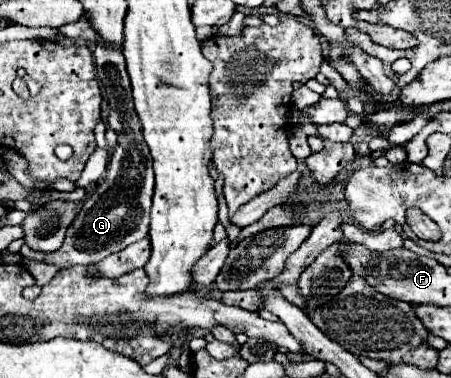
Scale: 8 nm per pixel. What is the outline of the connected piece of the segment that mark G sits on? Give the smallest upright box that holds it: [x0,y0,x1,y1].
[20,46,154,270]

